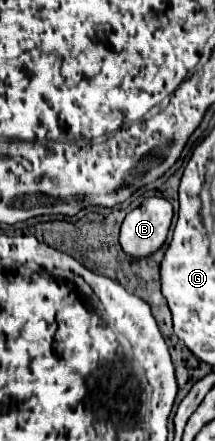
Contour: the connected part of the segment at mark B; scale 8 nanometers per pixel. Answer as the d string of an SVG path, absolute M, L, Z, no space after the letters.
M152 196L134 208L122 222L120 244L126 254L142 258L156 252L168 234L172 222L172 204L166 198Z

